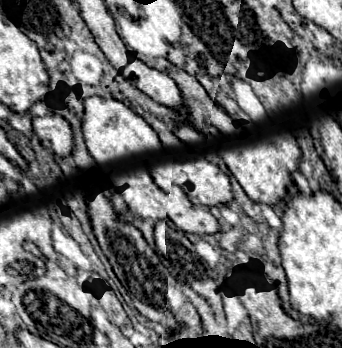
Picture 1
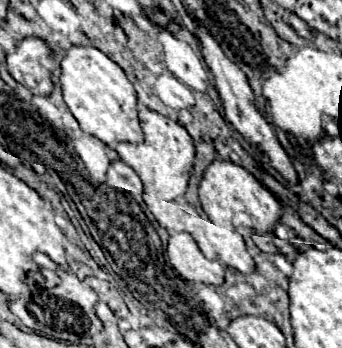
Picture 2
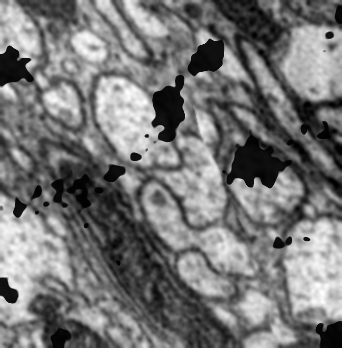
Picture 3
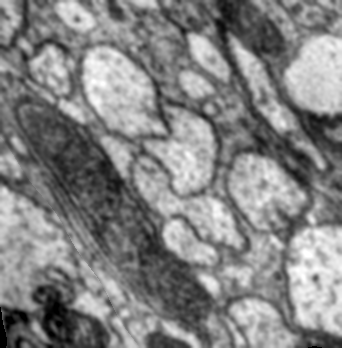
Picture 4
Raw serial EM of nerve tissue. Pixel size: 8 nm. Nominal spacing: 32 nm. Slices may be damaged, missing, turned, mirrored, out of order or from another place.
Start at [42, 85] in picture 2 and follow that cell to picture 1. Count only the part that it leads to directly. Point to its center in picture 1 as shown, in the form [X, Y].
[57, 134]

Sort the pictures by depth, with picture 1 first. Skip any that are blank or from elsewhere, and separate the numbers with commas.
1, 3, 4, 2

